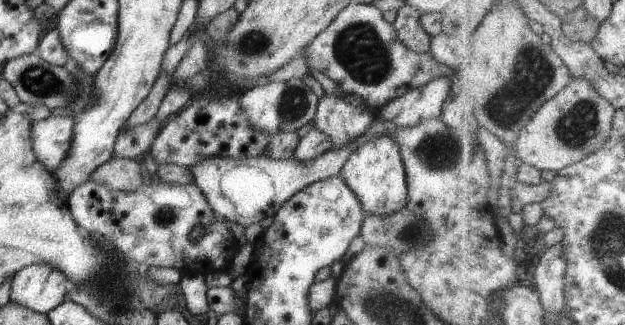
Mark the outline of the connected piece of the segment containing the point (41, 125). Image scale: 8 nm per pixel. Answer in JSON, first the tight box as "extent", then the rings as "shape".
{"extent":[30,116,74,173],"shape":[[[48,116],[44,120],[30,123],[31,152],[35,154],[37,161],[51,173],[57,170],[59,162],[69,152],[74,119],[69,116]]]}

